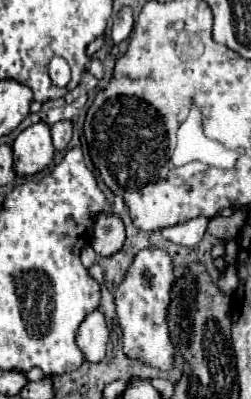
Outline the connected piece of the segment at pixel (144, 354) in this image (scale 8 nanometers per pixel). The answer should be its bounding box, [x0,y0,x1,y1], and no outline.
[114,248,176,370]

